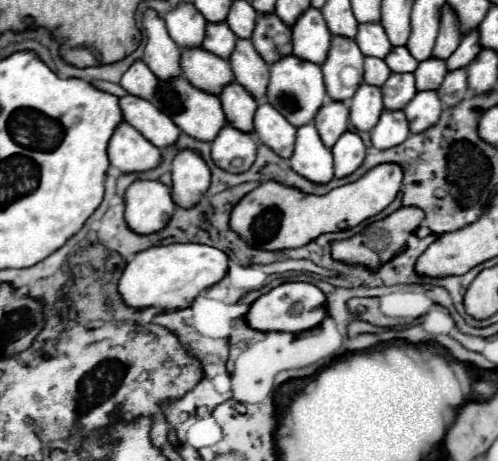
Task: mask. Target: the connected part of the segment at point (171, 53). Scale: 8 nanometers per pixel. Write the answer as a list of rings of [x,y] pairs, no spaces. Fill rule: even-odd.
[[[146,11],[144,29],[148,33],[144,63],[150,71],[158,79],[174,79],[174,75],[182,75],[182,67],[178,67],[180,47],[170,39],[164,19],[160,19],[154,11]]]

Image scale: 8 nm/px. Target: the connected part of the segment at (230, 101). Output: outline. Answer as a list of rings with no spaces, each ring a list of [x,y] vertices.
[[[238,83],[226,85],[220,95],[220,101],[228,123],[234,123],[238,131],[254,133],[254,111],[258,109],[258,103],[250,93],[246,93],[242,85]]]

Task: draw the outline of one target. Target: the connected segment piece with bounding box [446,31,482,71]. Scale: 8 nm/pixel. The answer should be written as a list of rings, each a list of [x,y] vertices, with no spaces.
[[[478,31],[462,35],[460,47],[452,53],[450,59],[446,59],[448,71],[454,71],[454,67],[468,67],[478,57],[478,51],[482,51],[482,47],[478,43]]]

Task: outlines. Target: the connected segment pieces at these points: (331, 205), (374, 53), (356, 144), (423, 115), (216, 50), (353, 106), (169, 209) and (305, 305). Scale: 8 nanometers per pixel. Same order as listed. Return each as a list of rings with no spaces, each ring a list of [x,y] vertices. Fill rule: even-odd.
[[[382,163],[362,175],[358,181],[348,183],[344,187],[332,189],[328,195],[316,197],[306,195],[298,189],[284,187],[276,181],[266,181],[232,209],[230,215],[230,229],[236,235],[242,235],[250,247],[262,247],[264,251],[282,251],[304,247],[306,243],[314,241],[318,235],[352,229],[362,221],[378,215],[384,211],[398,195],[402,185],[402,169],[394,163]]]
[[[380,23],[360,25],[358,35],[356,35],[356,43],[358,43],[364,57],[384,59],[392,51],[392,45],[390,45],[390,41],[388,41]]]
[[[346,131],[332,147],[332,155],[334,155],[334,175],[342,179],[362,165],[366,157],[366,147],[358,137],[358,133]]]
[[[420,91],[404,109],[406,119],[410,123],[410,131],[426,131],[426,127],[434,127],[438,123],[438,115],[442,113],[442,103],[436,91]]]
[[[208,23],[206,25],[206,37],[202,47],[206,47],[206,51],[222,57],[222,59],[230,59],[230,51],[234,51],[234,43],[236,43],[236,35],[230,31],[230,27],[226,23]]]
[[[360,83],[356,95],[350,99],[348,105],[350,105],[350,123],[356,131],[374,129],[384,111],[380,89],[366,83]]]
[[[134,181],[124,195],[124,203],[124,219],[138,235],[162,231],[176,211],[170,197],[170,187],[160,181]]]
[[[282,283],[268,291],[266,295],[258,297],[248,313],[246,313],[246,323],[250,329],[256,331],[282,331],[282,333],[300,333],[308,331],[326,317],[326,297],[324,293],[310,285],[310,283]]]

